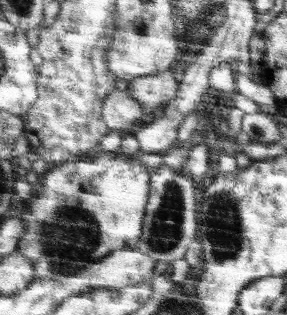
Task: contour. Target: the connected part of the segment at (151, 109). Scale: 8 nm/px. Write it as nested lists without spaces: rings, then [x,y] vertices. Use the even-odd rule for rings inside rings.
[[[171,66],[166,72],[158,72],[152,76],[140,76],[130,83],[128,91],[140,101],[143,120],[152,120],[159,115],[166,102],[177,95],[178,78],[174,76],[174,68],[175,66]]]

